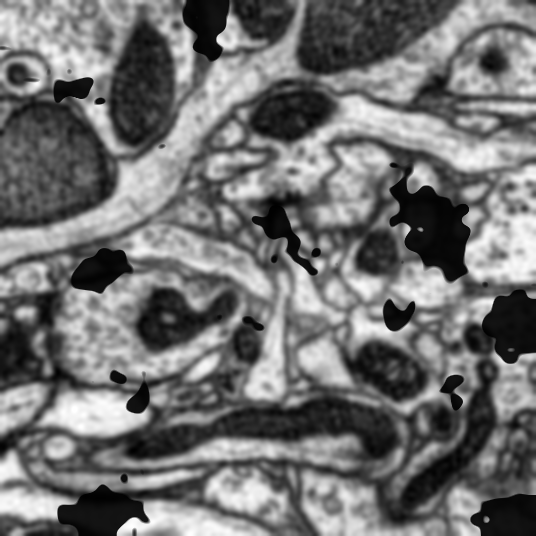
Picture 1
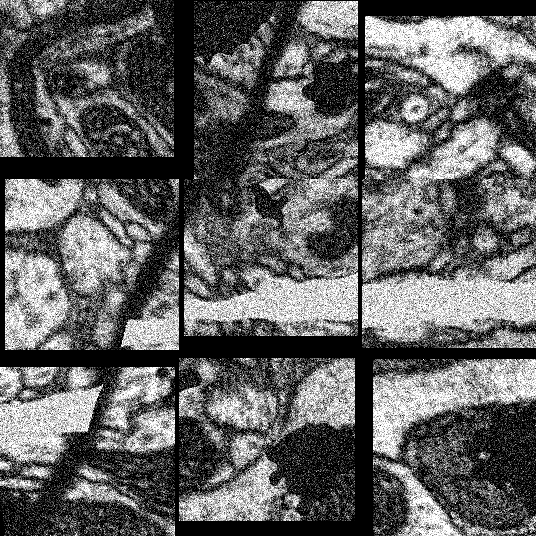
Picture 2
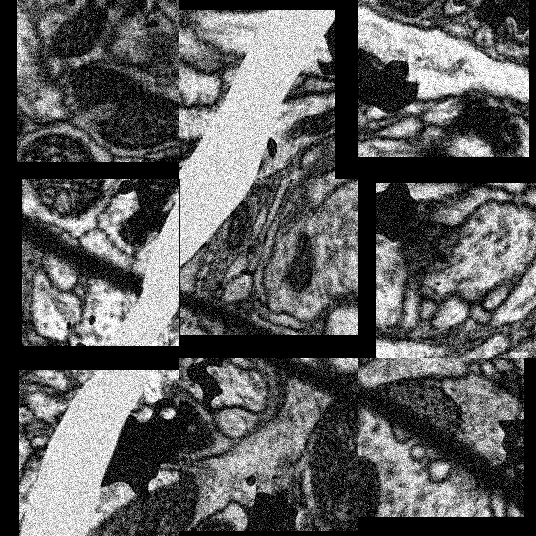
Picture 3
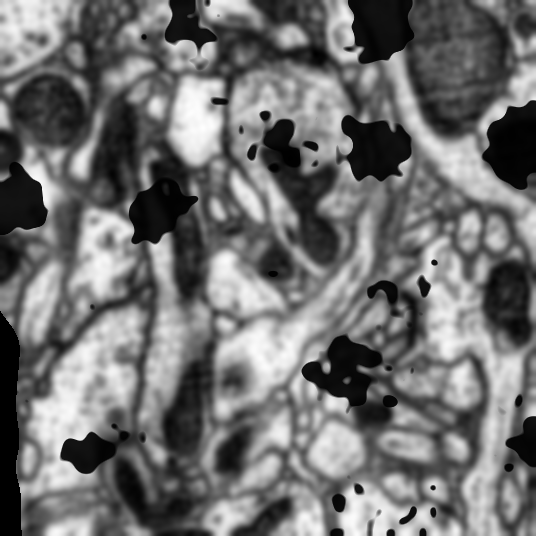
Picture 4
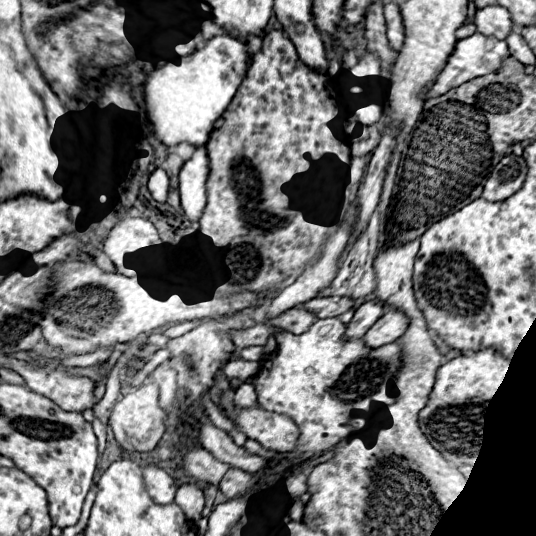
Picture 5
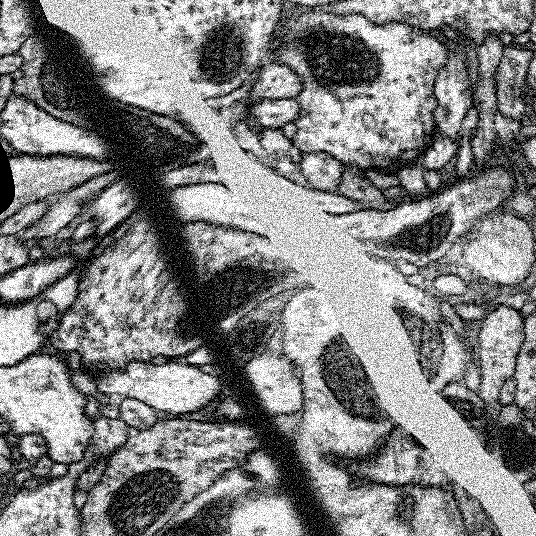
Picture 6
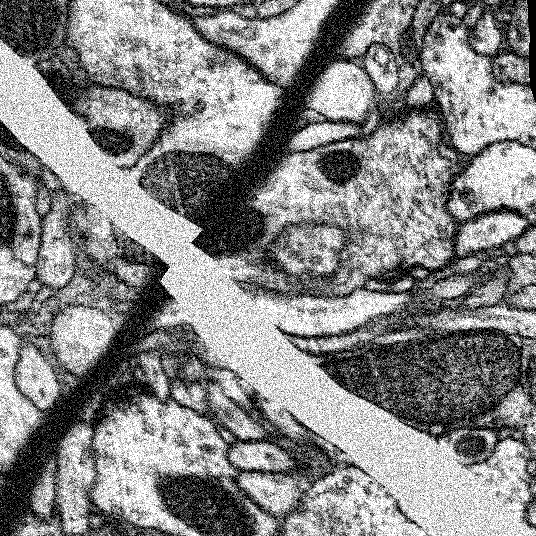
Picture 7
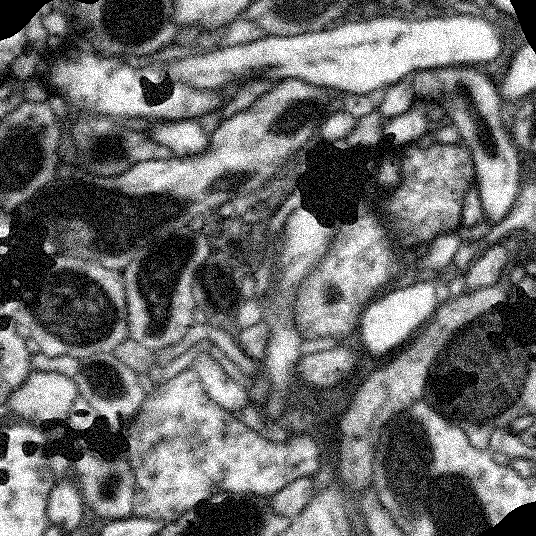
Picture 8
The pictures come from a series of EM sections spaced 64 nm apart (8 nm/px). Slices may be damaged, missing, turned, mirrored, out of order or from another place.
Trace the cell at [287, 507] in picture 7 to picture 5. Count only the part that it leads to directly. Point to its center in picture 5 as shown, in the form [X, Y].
[389, 328]

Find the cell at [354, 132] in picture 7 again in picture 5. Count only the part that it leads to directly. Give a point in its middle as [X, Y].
[193, 178]

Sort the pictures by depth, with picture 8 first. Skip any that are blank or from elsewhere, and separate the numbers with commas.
8, 3, 2, 1, 4, 5, 6, 7

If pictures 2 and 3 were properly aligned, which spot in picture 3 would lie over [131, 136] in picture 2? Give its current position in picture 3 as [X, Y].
[65, 155]

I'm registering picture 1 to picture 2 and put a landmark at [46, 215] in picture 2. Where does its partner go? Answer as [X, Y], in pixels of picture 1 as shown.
[482, 306]

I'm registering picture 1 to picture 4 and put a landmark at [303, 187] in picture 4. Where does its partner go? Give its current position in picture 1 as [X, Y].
[184, 321]

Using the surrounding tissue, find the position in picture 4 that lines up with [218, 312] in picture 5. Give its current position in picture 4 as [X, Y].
[342, 313]

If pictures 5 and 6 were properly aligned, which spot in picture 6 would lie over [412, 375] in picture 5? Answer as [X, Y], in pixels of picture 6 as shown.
[325, 23]

